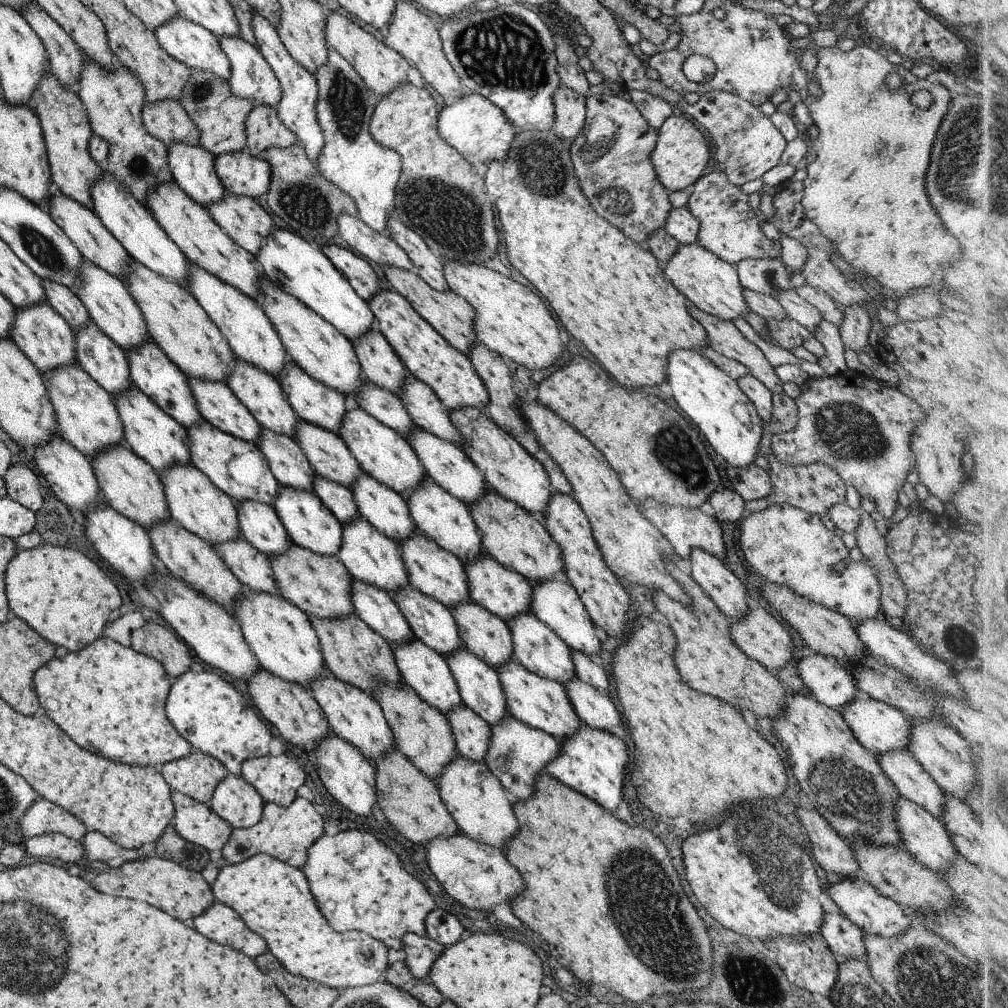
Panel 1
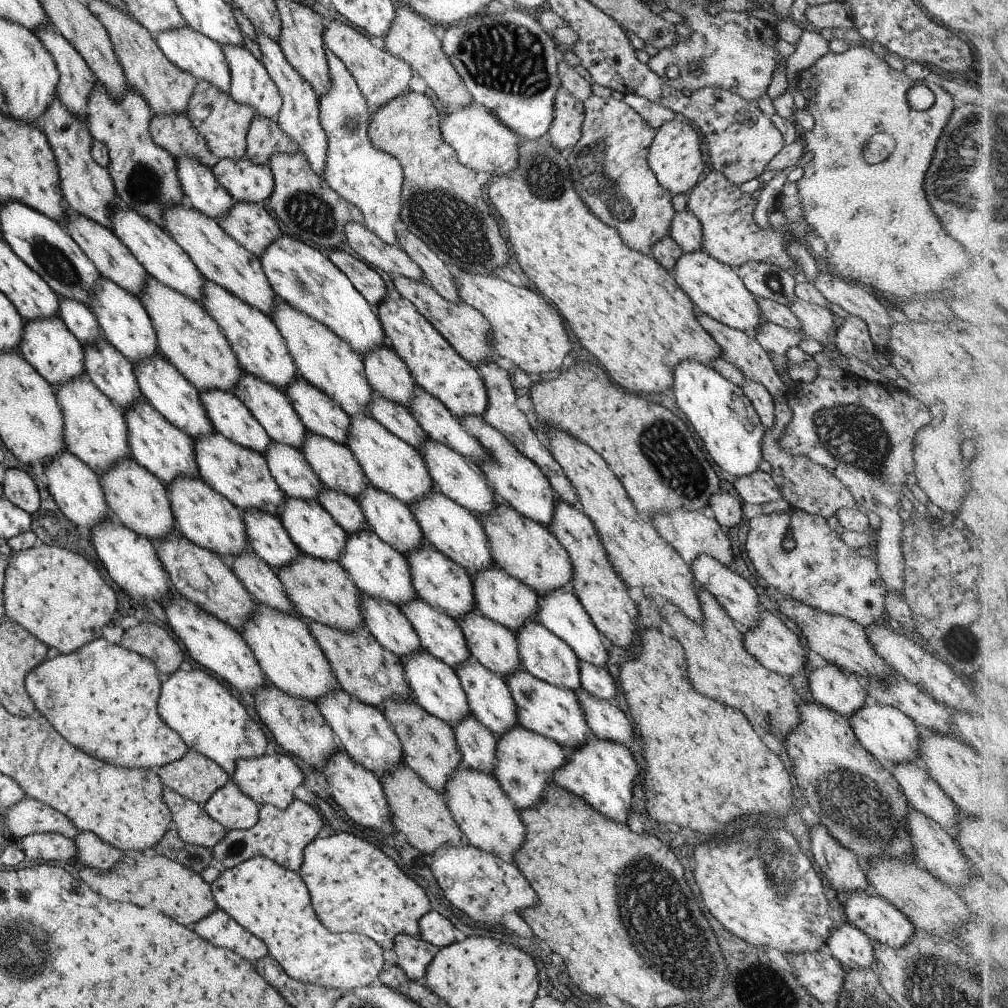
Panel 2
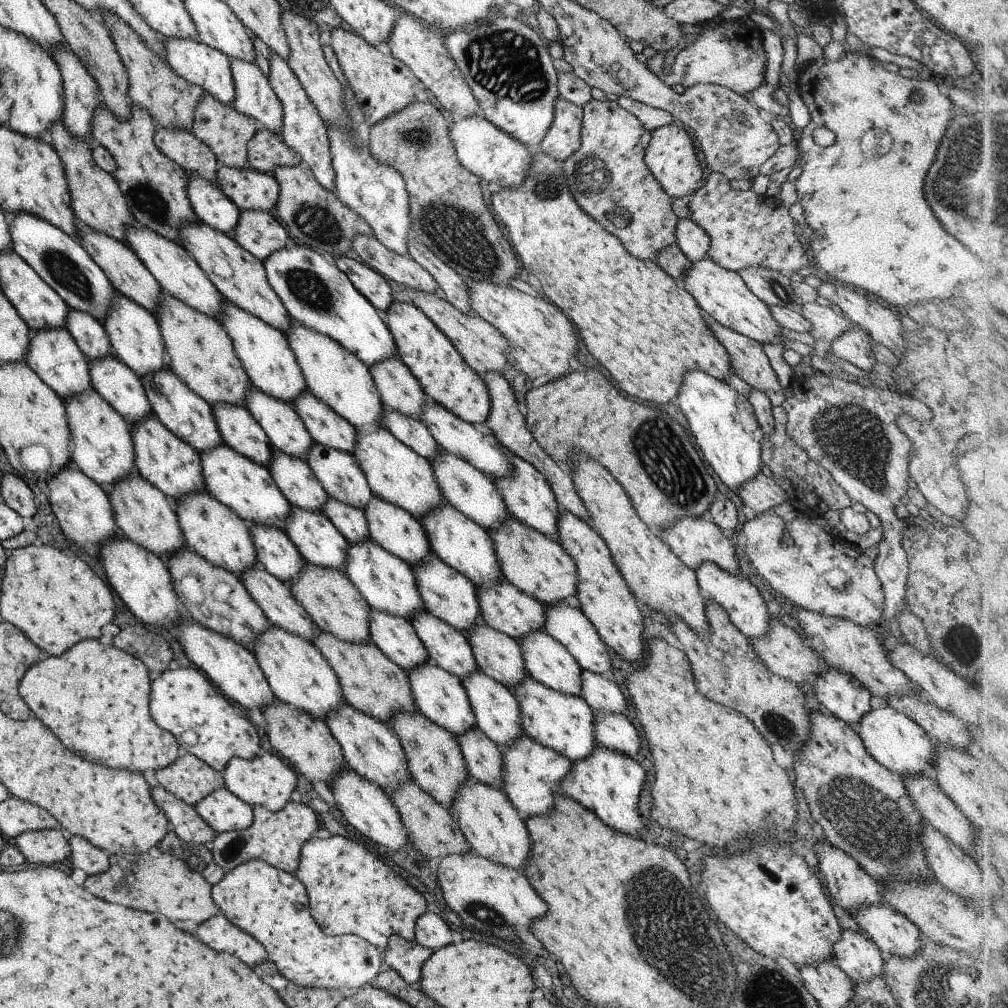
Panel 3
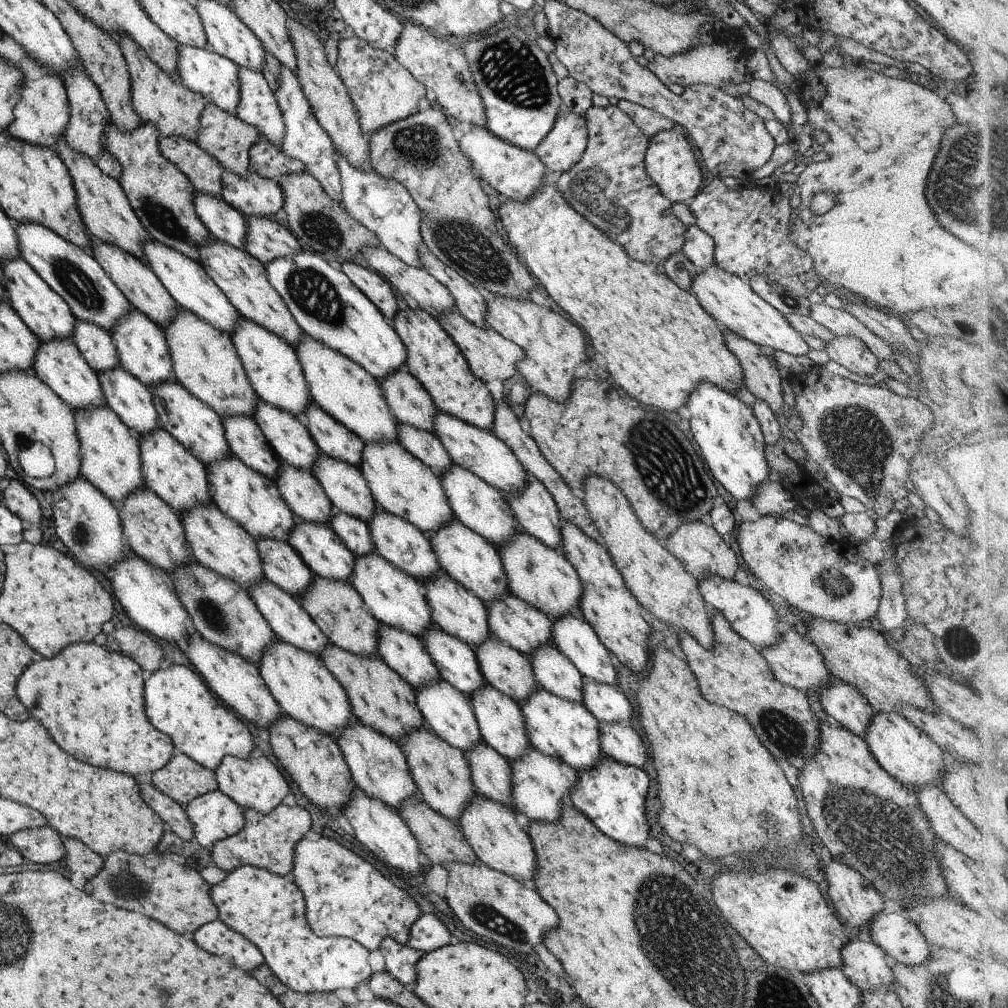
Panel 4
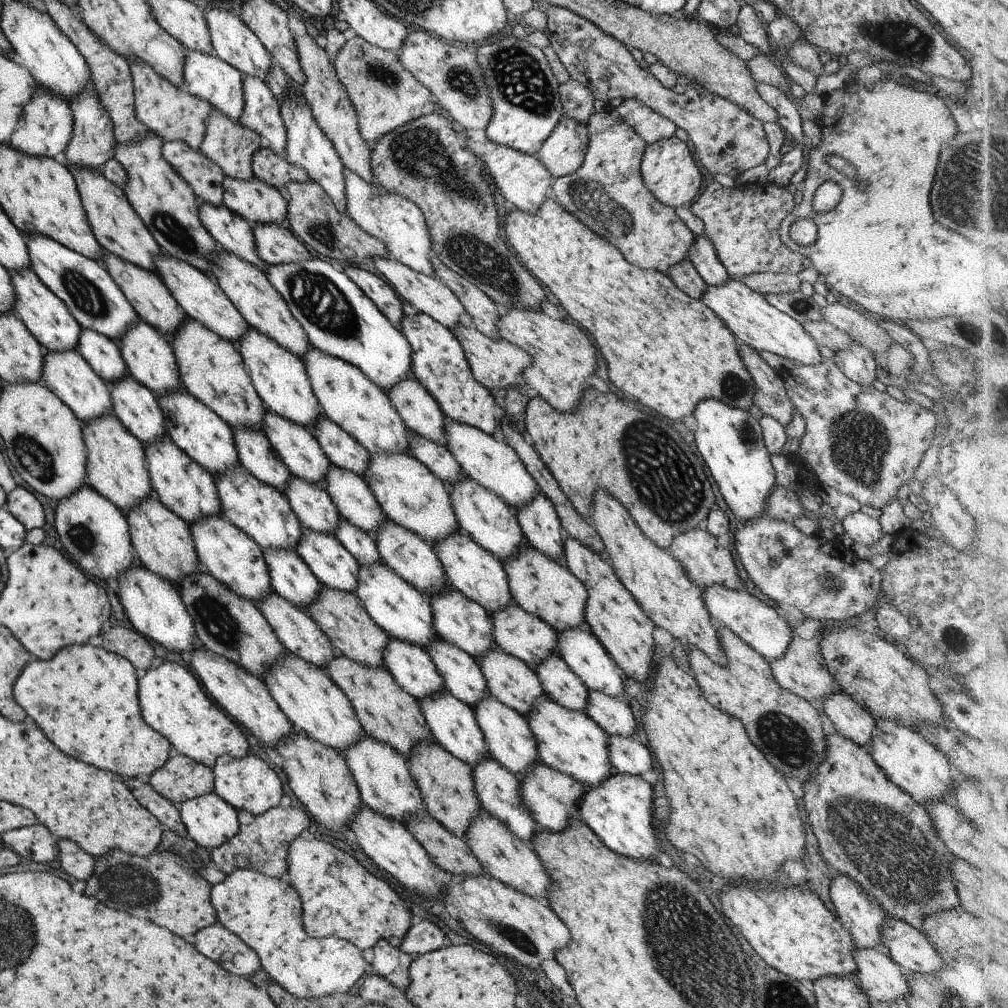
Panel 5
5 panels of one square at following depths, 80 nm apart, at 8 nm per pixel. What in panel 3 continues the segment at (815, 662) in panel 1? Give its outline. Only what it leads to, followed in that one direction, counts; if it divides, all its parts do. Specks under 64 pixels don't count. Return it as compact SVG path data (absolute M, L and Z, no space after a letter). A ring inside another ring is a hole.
M827 669L815 676L811 684L817 702L853 728L869 710L870 692L848 674Z

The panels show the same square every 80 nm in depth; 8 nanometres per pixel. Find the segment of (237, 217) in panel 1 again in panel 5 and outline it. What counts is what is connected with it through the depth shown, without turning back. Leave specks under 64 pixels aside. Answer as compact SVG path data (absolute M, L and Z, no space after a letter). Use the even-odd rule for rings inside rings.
M278 224L252 225L255 252L268 266L293 264L311 258L311 252L290 232Z

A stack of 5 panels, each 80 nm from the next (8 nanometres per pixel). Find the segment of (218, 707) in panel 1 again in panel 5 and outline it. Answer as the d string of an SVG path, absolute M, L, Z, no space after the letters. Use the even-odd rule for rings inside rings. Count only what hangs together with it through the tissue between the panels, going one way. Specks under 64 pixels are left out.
M165 662L138 674L137 698L145 724L166 738L174 753L185 755L210 769L221 755L243 758L249 753L241 727L205 696L191 672L179 664Z

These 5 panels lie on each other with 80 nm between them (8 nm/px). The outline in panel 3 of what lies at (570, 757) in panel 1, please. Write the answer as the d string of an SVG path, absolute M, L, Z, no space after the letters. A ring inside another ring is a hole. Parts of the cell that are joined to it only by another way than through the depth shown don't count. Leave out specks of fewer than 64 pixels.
M595 744L588 757L572 762L570 771L565 774L564 779L560 780L558 789L570 799L577 801L583 808L589 809L599 821L610 829L616 830L618 833L641 838L638 832L643 828L643 825L637 811L637 798L639 798L643 780L645 780L645 774L637 760L633 760L616 750Z

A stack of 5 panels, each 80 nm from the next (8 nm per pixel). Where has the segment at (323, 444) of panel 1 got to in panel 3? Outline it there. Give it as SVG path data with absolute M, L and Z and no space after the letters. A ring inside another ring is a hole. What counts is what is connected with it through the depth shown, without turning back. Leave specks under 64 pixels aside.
M313 442L304 460L309 465L311 472L319 481L327 496L362 510L370 501L373 494L367 484L365 475L359 468L357 461L349 453L337 449L329 449L326 446Z

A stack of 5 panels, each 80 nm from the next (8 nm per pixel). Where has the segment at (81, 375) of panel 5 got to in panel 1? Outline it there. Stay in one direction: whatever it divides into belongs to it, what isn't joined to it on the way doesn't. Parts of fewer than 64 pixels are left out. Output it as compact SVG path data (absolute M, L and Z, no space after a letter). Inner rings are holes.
M47 302L16 309L8 334L41 374L75 362L73 330Z

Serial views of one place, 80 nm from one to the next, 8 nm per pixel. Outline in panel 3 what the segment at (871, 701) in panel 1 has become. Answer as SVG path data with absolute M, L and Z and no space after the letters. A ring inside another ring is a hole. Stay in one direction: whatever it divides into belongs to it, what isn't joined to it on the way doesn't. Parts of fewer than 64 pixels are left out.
M889 705L869 709L855 724L854 729L867 754L890 773L903 778L907 775L923 775L925 768L931 769L935 744L905 713L900 713Z

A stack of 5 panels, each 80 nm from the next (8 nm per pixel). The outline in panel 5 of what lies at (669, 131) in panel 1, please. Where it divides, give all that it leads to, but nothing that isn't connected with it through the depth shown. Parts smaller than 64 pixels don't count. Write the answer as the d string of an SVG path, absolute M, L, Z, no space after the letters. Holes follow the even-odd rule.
M671 136L646 146L641 156L640 176L643 186L649 190L649 194L653 194L657 202L661 202L663 206L675 208L682 205L688 206L693 202L693 198L699 195L701 180L705 174L696 164L687 144Z

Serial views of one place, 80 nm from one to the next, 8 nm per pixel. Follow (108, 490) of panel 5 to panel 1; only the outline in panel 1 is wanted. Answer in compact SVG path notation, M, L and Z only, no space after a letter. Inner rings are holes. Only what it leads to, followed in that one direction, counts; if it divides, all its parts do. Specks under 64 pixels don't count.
M77 362L42 373L49 402L55 413L57 435L90 458L113 443L123 443L122 424L113 396L101 388Z

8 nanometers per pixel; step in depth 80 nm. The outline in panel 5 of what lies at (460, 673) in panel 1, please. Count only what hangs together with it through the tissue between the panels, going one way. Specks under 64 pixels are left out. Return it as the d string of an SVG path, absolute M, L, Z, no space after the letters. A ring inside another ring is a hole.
M487 694L472 706L477 726L485 739L487 756L493 758L510 773L519 777L538 761L533 734L529 730L526 717L510 709L494 696Z

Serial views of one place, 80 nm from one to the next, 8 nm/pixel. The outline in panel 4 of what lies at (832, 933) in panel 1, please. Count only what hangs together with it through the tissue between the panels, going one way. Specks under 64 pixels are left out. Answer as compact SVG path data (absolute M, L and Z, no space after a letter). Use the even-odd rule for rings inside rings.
M849 939L840 948L841 972L862 991L892 986L892 972L884 952L871 940Z

